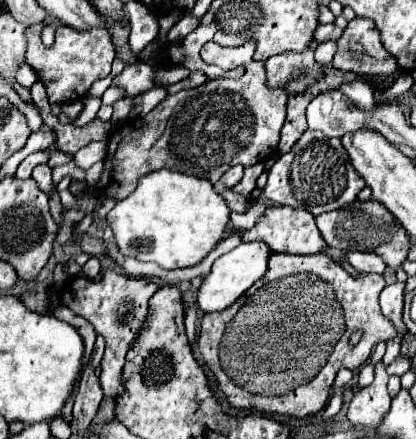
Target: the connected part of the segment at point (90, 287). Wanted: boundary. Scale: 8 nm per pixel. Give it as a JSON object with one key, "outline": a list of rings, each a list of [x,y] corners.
{"outline":[[[113,270],[103,272],[103,278],[97,282],[73,278],[69,284],[61,286],[61,304],[73,310],[75,314],[87,318],[97,334],[105,338],[105,354],[101,360],[101,386],[103,392],[109,396],[119,396],[123,390],[121,370],[125,364],[125,354],[129,350],[129,344],[135,340],[139,328],[143,326],[145,314],[149,312],[149,300],[157,292],[157,286],[153,282],[141,280],[141,278],[127,278]]]}

